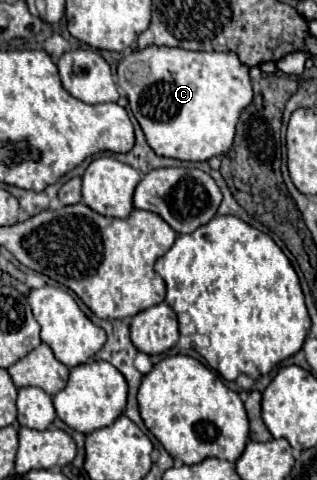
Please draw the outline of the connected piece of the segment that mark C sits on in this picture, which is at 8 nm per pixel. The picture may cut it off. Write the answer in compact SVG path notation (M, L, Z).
M148 46L122 58L118 64L118 86L124 88L134 118L142 126L148 146L158 156L170 156L188 162L204 162L230 150L236 122L244 106L252 102L248 66L240 64L232 52L190 52L168 46Z

